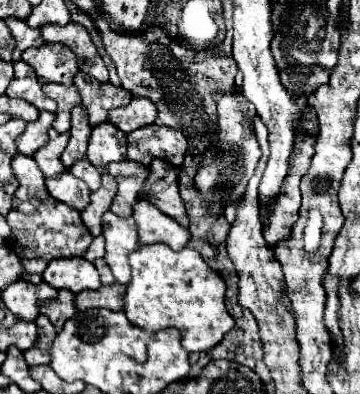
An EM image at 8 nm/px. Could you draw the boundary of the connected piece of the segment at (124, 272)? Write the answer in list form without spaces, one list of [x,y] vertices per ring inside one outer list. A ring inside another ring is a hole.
[[[105,212],[103,216],[103,236],[107,240],[107,252],[105,262],[109,264],[115,280],[119,284],[129,284],[131,266],[129,266],[129,254],[139,248],[139,236],[137,226],[133,218],[121,218],[113,212]]]

